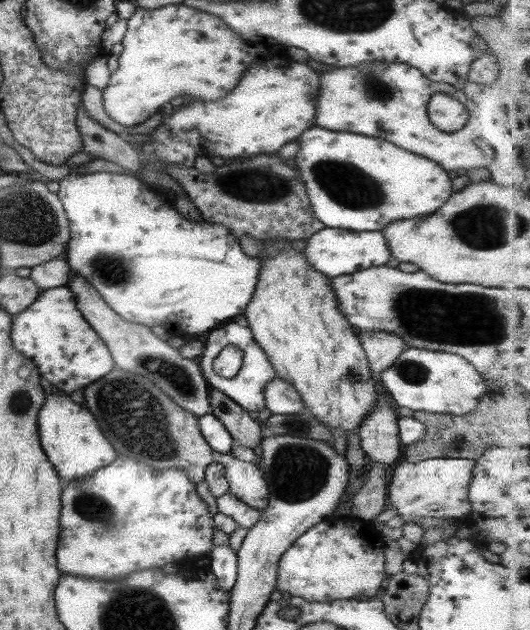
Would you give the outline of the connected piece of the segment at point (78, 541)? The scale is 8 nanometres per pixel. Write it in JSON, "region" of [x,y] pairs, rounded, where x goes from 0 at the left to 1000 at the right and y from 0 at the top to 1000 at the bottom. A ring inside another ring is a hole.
{"region":[[[223,725],[215,735],[200,738],[196,744],[185,744],[174,757],[162,757],[155,767],[132,762],[132,767],[119,767],[125,776],[119,775],[113,784],[115,810],[111,814],[111,854],[106,865],[106,900],[113,911],[126,910],[128,913],[151,913],[151,916],[172,916],[172,919],[191,919],[192,922],[223,921],[234,917],[255,906],[283,903],[283,900],[306,900],[313,894],[328,892],[332,895],[340,887],[368,884],[381,881],[402,870],[400,865],[400,837],[404,835],[402,819],[392,816],[389,798],[370,784],[368,767],[358,763],[358,759],[342,744],[321,743],[298,748],[272,735],[257,735],[234,725]]]}

